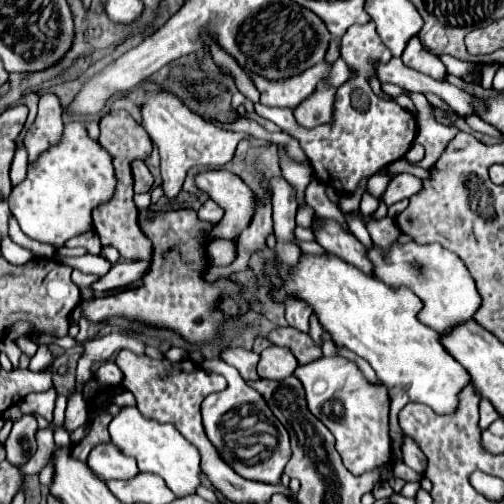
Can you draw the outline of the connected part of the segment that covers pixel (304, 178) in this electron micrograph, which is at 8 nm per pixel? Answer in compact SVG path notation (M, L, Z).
M277 146L277 148L279 148L281 174L297 190L297 200L299 200L299 204L303 204L303 190L313 180L313 168L305 162L297 162L297 160L289 158L283 146Z

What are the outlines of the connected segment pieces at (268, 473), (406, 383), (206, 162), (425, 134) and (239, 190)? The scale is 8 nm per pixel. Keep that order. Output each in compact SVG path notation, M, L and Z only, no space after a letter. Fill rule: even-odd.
M209 358L201 366L207 372L217 372L225 376L229 382L227 390L209 394L203 400L201 412L203 412L203 426L205 426L207 438L217 448L221 458L243 478L267 482L267 484L279 484L283 468L291 458L287 430L273 416L263 396L251 386L247 386L245 380L239 376L239 372L233 366L225 364L219 358Z
M325 252L321 256L301 254L297 266L293 266L293 268L287 264L281 264L277 258L265 260L265 276L273 284L271 298L275 302L283 304L287 298L297 298L297 300L303 300L305 304L309 304L313 314L317 316L319 324L323 326L323 330L331 334L335 346L341 346L341 348L345 346L347 350L351 350L359 358L367 360L371 364L371 368L375 370L377 378L389 388L391 400L389 426L394 453L401 452L403 443L403 432L398 421L399 410L403 408L403 404L421 402L439 414L445 414L445 412L451 414L457 408L457 394L463 386L467 386L471 382L471 376L441 346L439 332L435 332L433 328L429 328L417 320L417 312L421 310L423 304L419 302L419 298L411 290L387 288L387 284L383 284L379 278L361 272L359 268L335 258L335 254L329 254L329 252Z
M149 92L145 96L145 104L141 108L143 128L149 138L159 146L161 154L161 186L165 198L173 200L183 188L187 170L193 166L223 166L234 157L239 140L244 138L241 132L229 132L219 126L205 122L201 116L193 114L185 104L167 92Z
M406 91L408 97L412 100L416 107L416 120L417 120L417 138L415 142L423 144L425 146L425 158L415 164L415 166L421 166L421 168L429 170L437 156L445 150L445 144L447 140L451 140L459 130L457 128L447 128L447 126L441 126L441 124L435 124L431 118L429 118L429 110L431 110L431 104L423 94L413 93Z
M203 170L195 174L195 186L225 210L223 220L207 234L209 240L231 240L249 226L255 214L255 194L237 174L227 170Z

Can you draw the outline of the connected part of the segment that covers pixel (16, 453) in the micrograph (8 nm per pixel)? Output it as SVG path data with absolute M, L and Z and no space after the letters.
M25 414L21 420L13 424L13 430L5 442L5 452L7 452L7 462L13 466L25 464L37 450L35 442L35 432L37 432L37 422L31 414Z

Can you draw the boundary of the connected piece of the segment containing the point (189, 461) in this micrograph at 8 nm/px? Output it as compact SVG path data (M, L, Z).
M123 406L119 414L111 420L109 434L111 434L111 442L117 444L125 456L133 456L137 460L137 466L141 472L151 472L161 476L167 488L177 496L195 494L195 488L199 486L199 476L201 476L199 452L179 434L175 426L159 424L157 420L145 418L135 406Z

